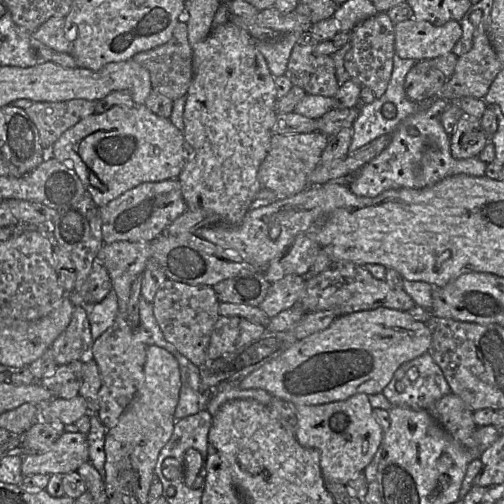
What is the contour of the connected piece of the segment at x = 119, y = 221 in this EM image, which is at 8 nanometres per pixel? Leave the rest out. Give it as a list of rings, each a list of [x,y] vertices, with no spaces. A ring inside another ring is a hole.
[[[178,179],[142,183],[99,207],[103,241],[105,244],[118,241],[152,241],[160,235],[168,234],[168,227],[187,210]]]

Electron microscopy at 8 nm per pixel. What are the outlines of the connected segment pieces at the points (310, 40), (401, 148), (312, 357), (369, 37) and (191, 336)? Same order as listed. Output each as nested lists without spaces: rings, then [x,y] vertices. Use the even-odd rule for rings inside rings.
[[[300,33],[288,60],[285,75],[307,94],[334,97],[339,85],[332,56],[316,55],[319,41],[313,33]]]
[[[397,93],[397,94],[395,95],[395,102],[396,102],[396,106],[395,106],[395,107],[396,107],[397,111],[396,111],[396,116],[395,116],[393,119],[387,119],[387,118],[385,118],[385,117],[380,113],[380,111],[379,111],[378,108],[377,108],[377,109],[374,109],[373,111],[364,111],[364,105],[360,105],[359,115],[358,115],[358,117],[355,119],[355,121],[353,122],[353,124],[352,124],[352,126],[351,126],[352,129],[353,129],[353,135],[352,135],[352,140],[351,140],[351,143],[350,143],[349,151],[355,151],[355,150],[361,148],[362,146],[368,144],[368,143],[371,142],[372,140],[374,140],[374,139],[376,139],[376,138],[382,136],[382,135],[385,135],[385,134],[391,136],[391,141],[390,141],[389,145],[388,145],[379,155],[377,155],[377,156],[374,157],[370,162],[368,162],[367,164],[365,164],[365,165],[364,165],[364,166],[363,166],[363,167],[351,178],[351,180],[349,181],[350,190],[351,190],[355,195],[361,196],[361,197],[373,198],[373,197],[376,197],[376,196],[378,196],[379,194],[381,194],[381,193],[383,193],[383,192],[385,192],[385,191],[387,191],[387,190],[391,190],[391,189],[400,189],[400,188],[423,189],[423,188],[430,187],[430,186],[436,184],[437,182],[441,181],[442,179],[444,179],[444,178],[446,178],[446,177],[454,176],[454,175],[460,175],[460,174],[465,174],[465,175],[470,175],[470,176],[476,176],[476,177],[485,176],[485,171],[486,171],[487,164],[486,164],[485,162],[481,161],[480,159],[478,159],[478,157],[468,158],[468,159],[455,159],[455,158],[451,155],[451,150],[450,150],[450,136],[445,132],[445,130],[444,130],[444,128],[443,128],[443,126],[442,126],[442,123],[441,123],[441,115],[442,115],[442,113],[444,112],[444,110],[446,109],[446,107],[449,105],[449,102],[458,102],[458,101],[447,101],[447,100],[443,100],[443,99],[434,99],[434,100],[432,101],[432,103],[431,103],[429,106],[424,106],[424,105],[419,105],[419,106],[417,106],[417,105],[415,105],[415,104],[410,103],[409,101],[407,101],[407,100],[405,99],[403,93],[401,93],[401,95],[400,95],[400,93]],[[411,128],[416,128],[416,129],[420,132],[420,134],[419,134],[418,137],[413,137],[413,136],[411,136],[411,135],[409,134],[409,130],[410,130]]]
[[[379,307],[374,310],[338,316],[326,329],[298,340],[289,349],[237,382],[242,390],[262,389],[273,397],[299,405],[320,405],[342,401],[357,393],[381,393],[396,369],[427,352],[431,333],[424,322],[416,321],[405,311]]]
[[[378,13],[361,23],[351,32],[351,49],[345,56],[345,68],[350,78],[361,88],[371,89],[376,99],[386,92],[393,70],[395,56],[395,24],[386,13]]]
[[[167,279],[153,300],[153,311],[165,339],[196,366],[207,365],[207,349],[218,322],[220,301],[212,286]]]

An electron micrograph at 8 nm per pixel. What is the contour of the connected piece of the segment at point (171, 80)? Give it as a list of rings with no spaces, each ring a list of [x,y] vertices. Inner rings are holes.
[[[184,19],[176,24],[172,37],[165,44],[143,51],[131,59],[148,70],[150,74],[152,91],[162,94],[172,101],[185,96],[193,77],[192,47],[188,41],[188,29]]]

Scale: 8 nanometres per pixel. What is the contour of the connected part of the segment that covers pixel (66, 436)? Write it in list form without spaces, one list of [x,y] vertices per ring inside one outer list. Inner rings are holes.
[[[64,432],[43,452],[22,457],[23,476],[34,474],[65,475],[76,471],[89,460],[87,436],[80,432]]]

